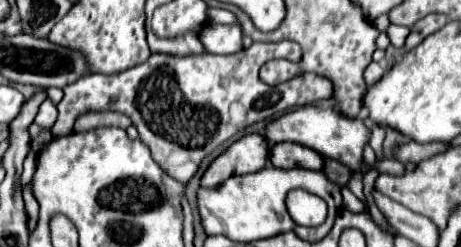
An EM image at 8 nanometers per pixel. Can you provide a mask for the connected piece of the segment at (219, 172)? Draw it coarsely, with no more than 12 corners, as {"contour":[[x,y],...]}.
{"contour":[[248,134],[204,172],[214,188],[234,174],[250,174],[270,162],[270,144]]}

